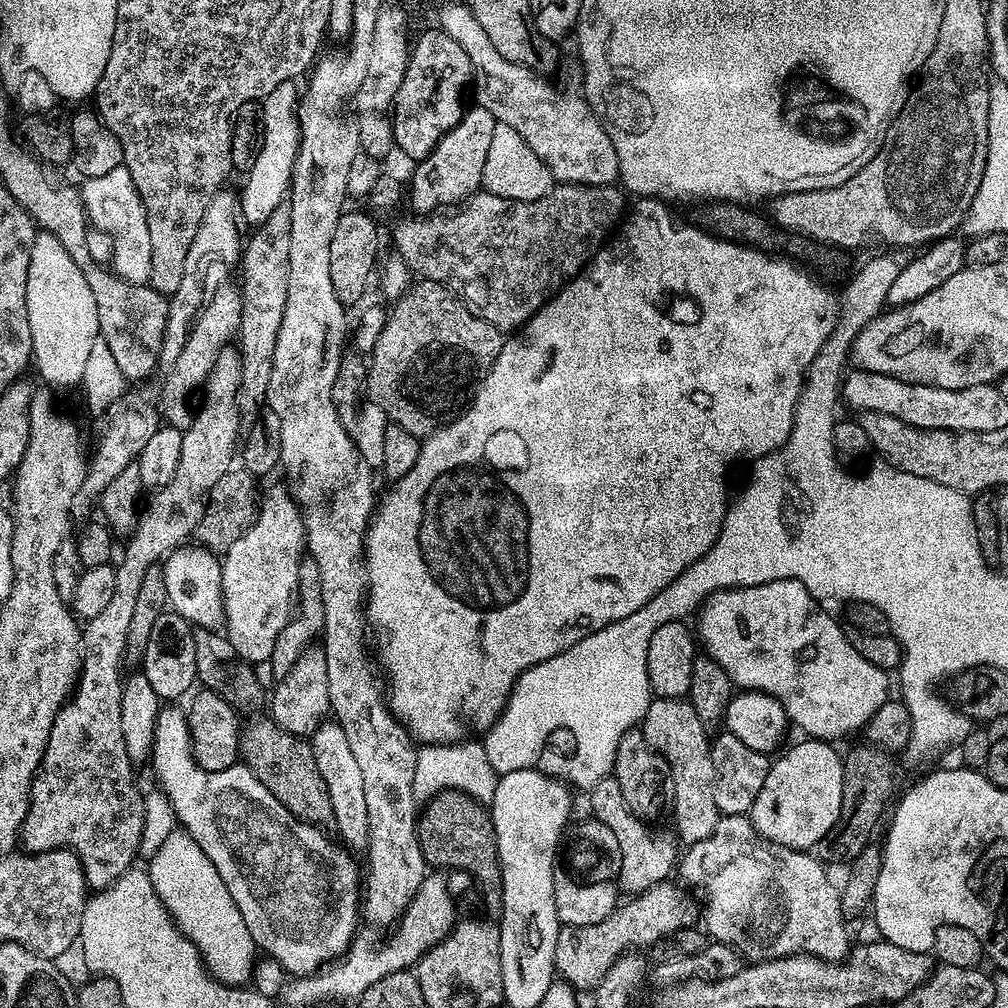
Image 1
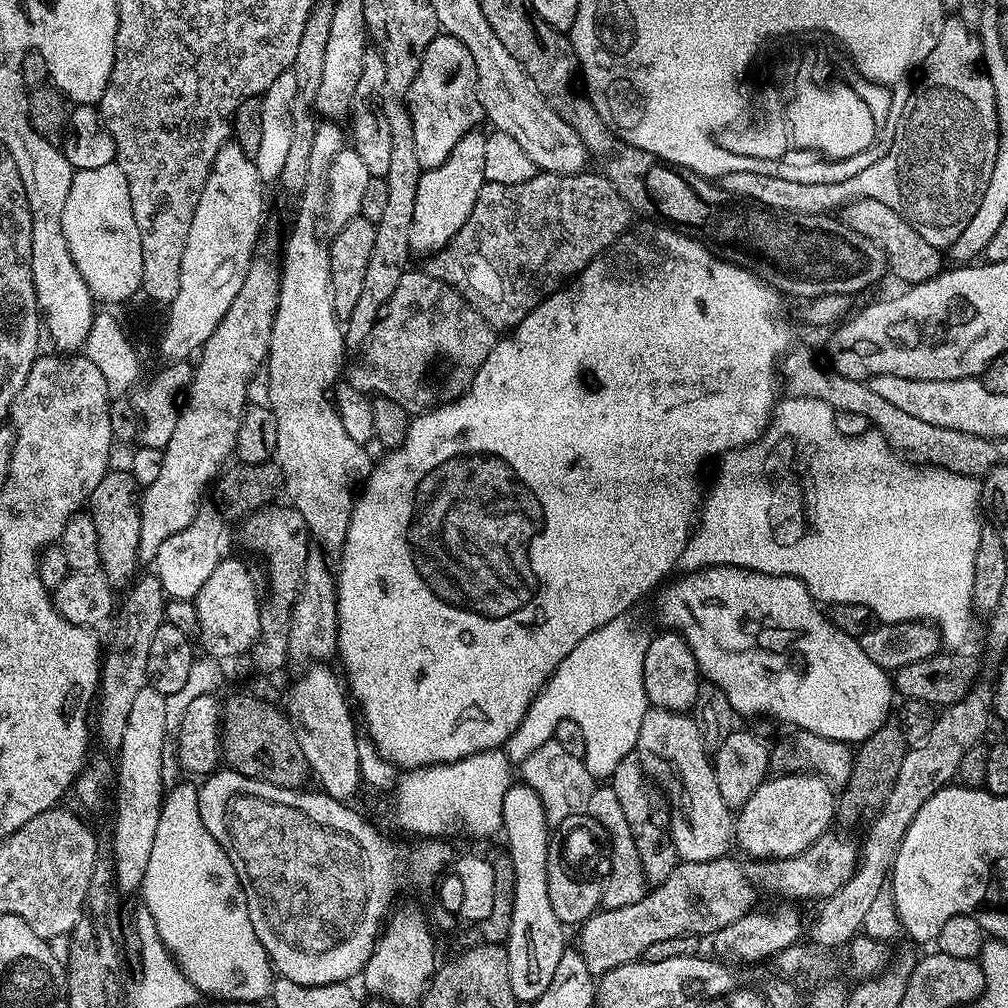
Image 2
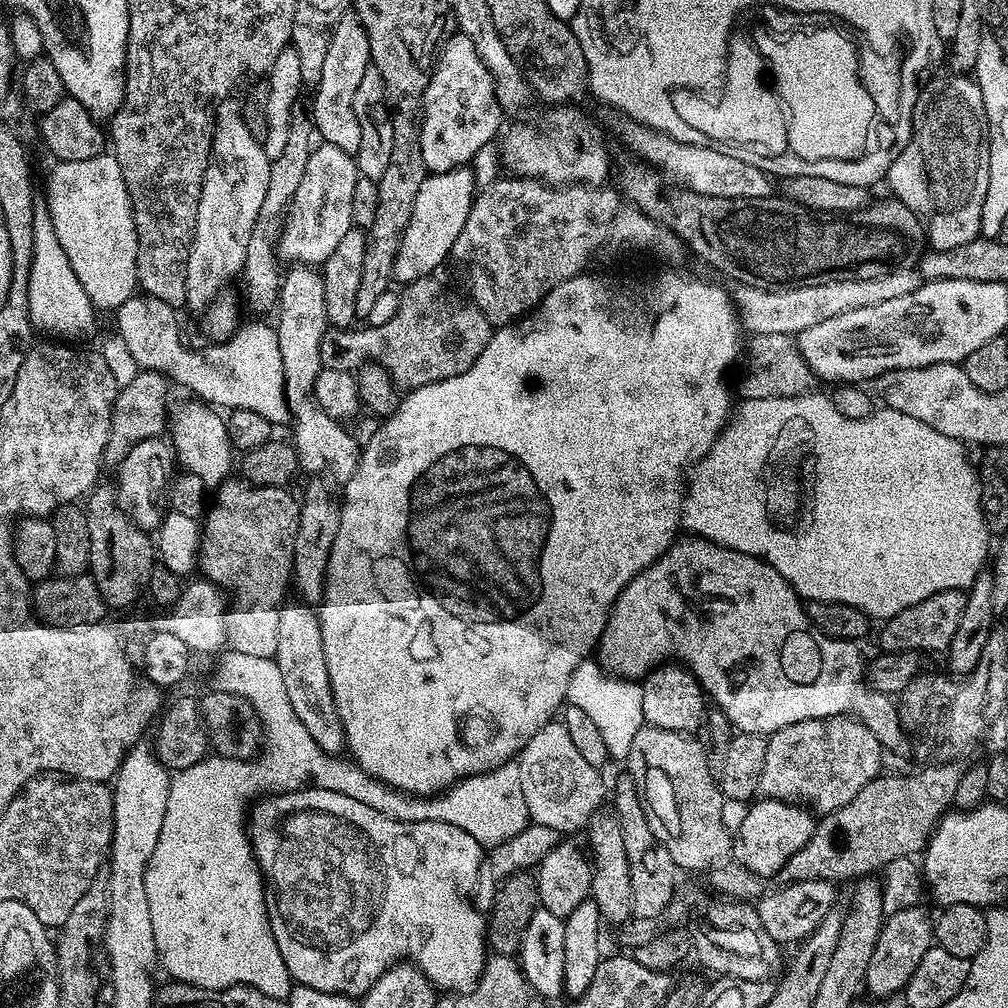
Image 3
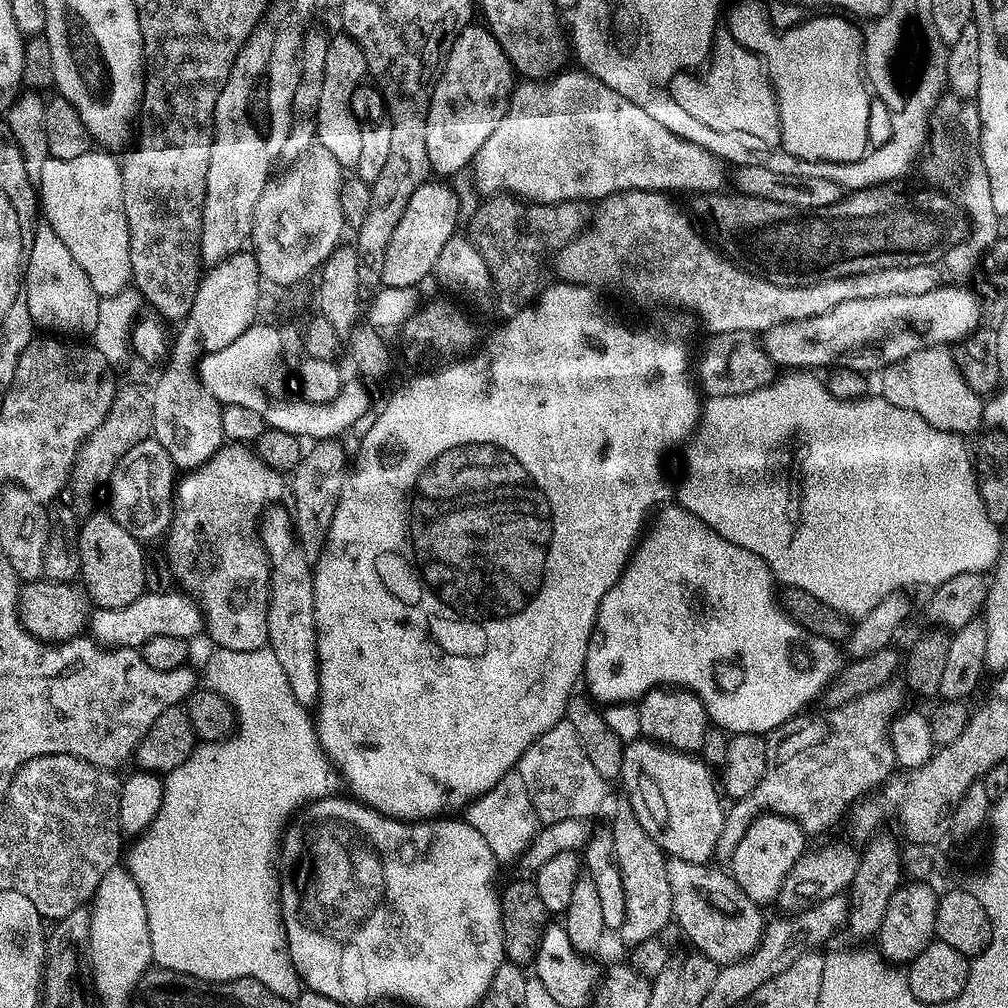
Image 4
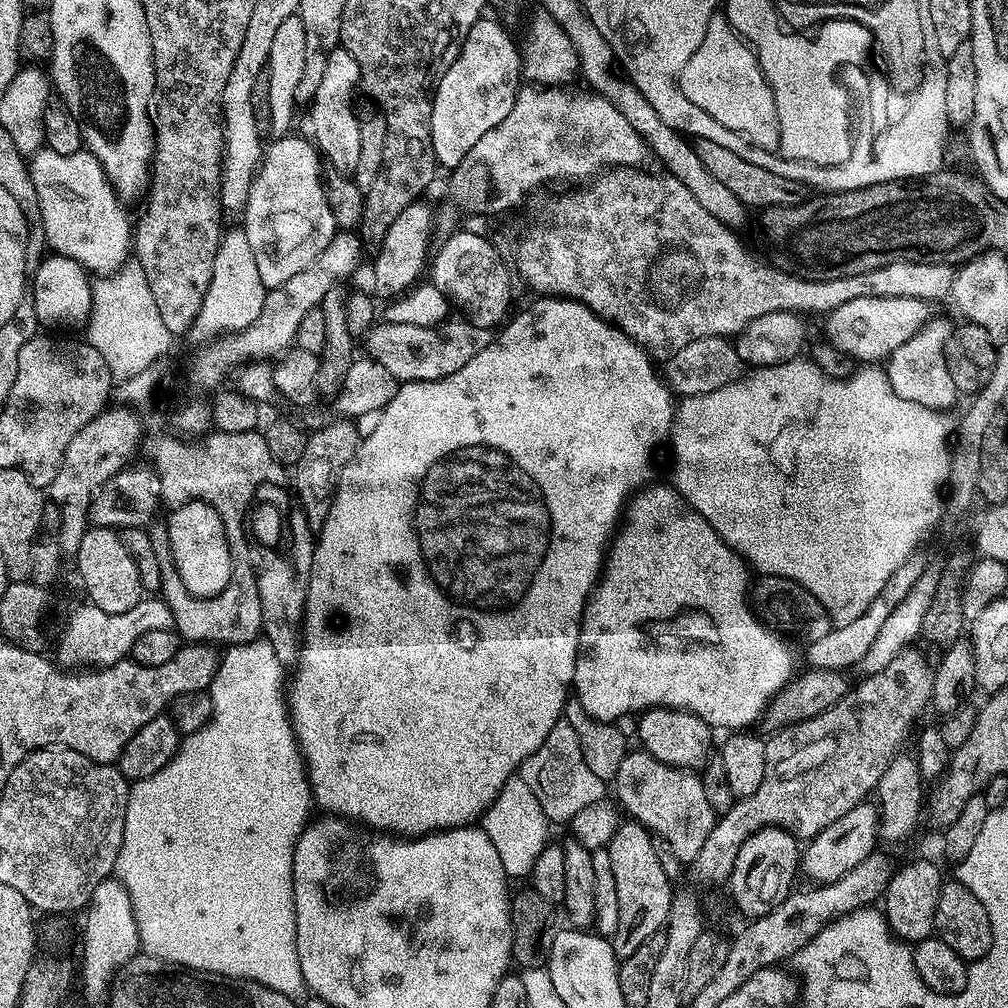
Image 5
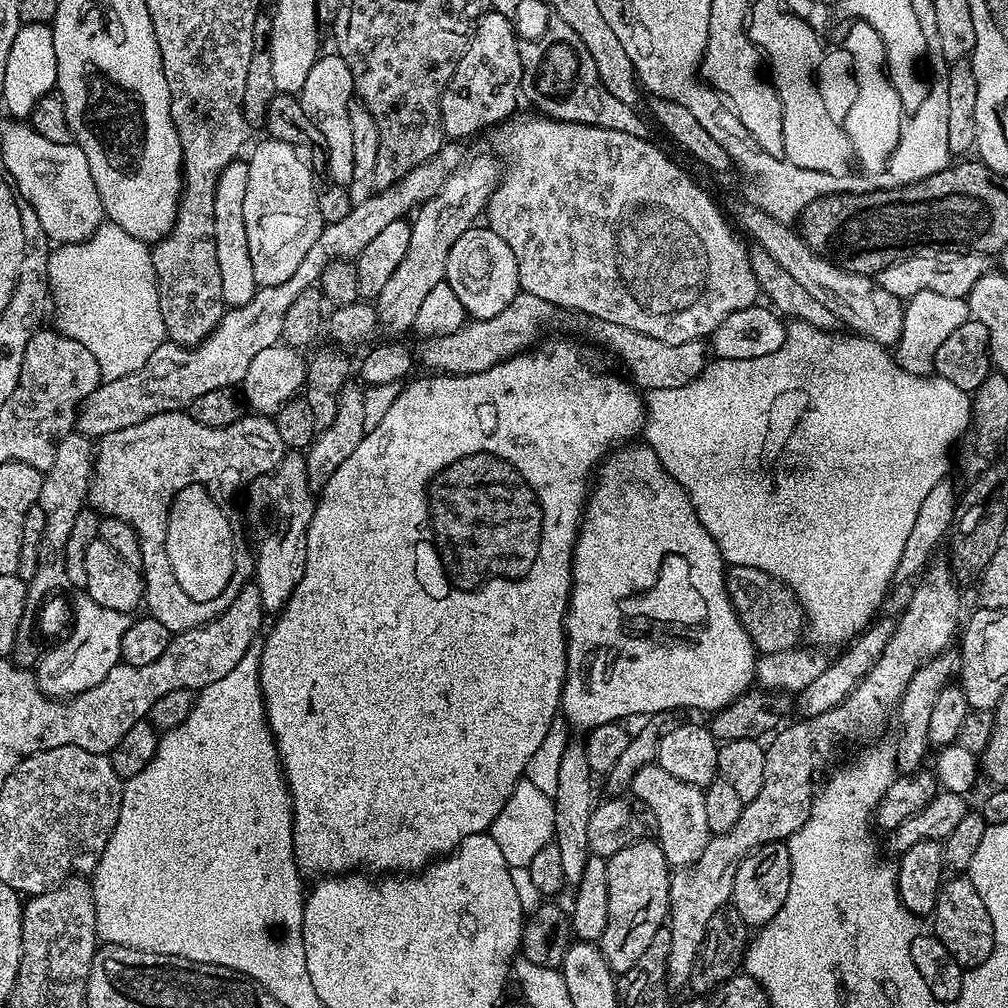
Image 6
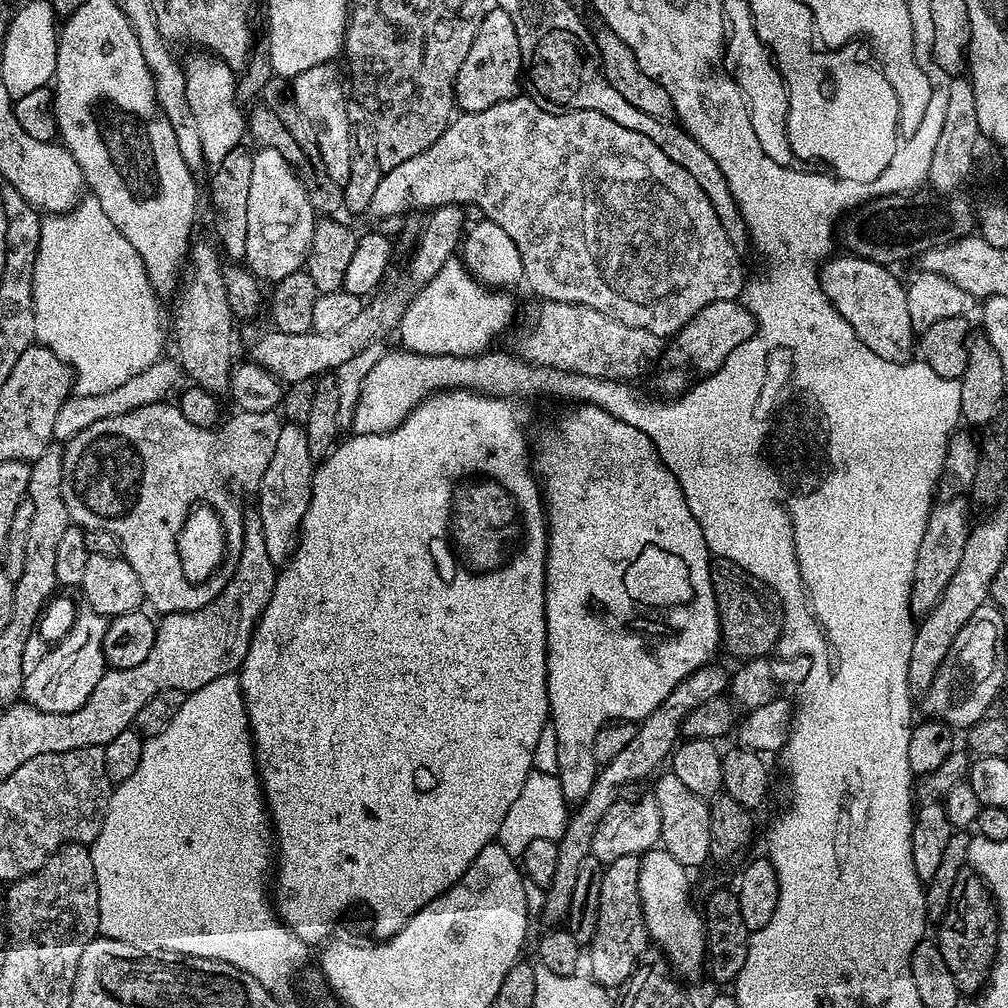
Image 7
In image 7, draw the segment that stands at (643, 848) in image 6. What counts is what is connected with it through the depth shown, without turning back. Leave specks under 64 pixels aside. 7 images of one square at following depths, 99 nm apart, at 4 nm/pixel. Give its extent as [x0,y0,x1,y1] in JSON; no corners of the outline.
[586,857,650,990]

